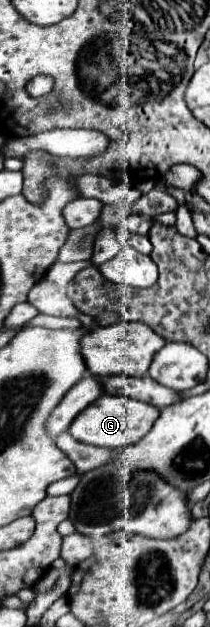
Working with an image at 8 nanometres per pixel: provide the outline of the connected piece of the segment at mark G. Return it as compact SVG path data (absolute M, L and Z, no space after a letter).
M99 396L93 404L89 404L69 426L69 434L83 442L83 444L93 444L101 448L119 448L119 446L129 446L139 442L155 424L159 418L159 408L133 400L129 396Z

